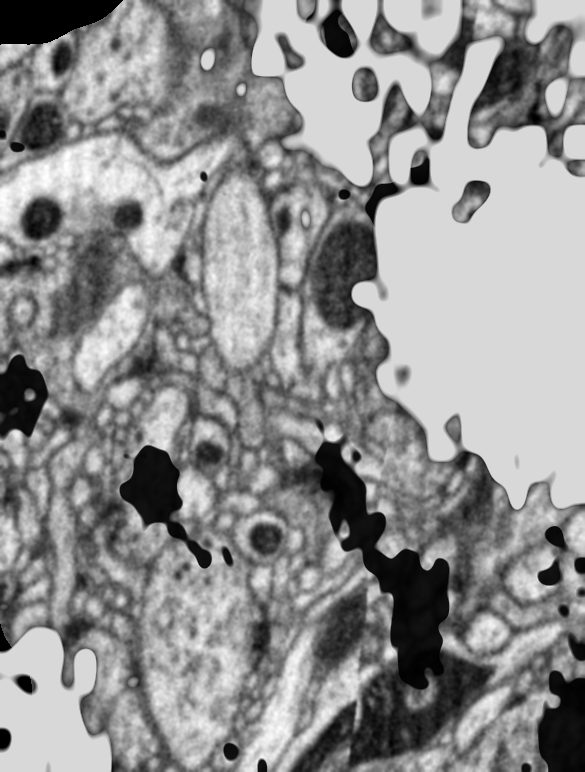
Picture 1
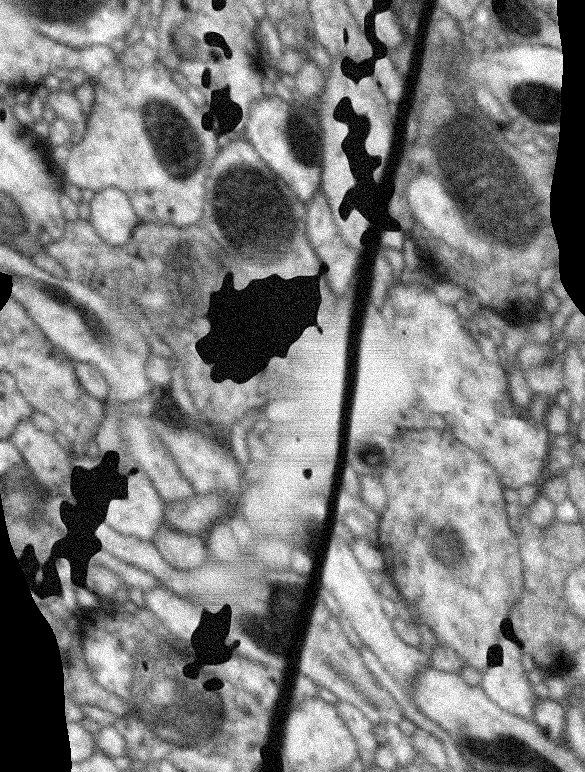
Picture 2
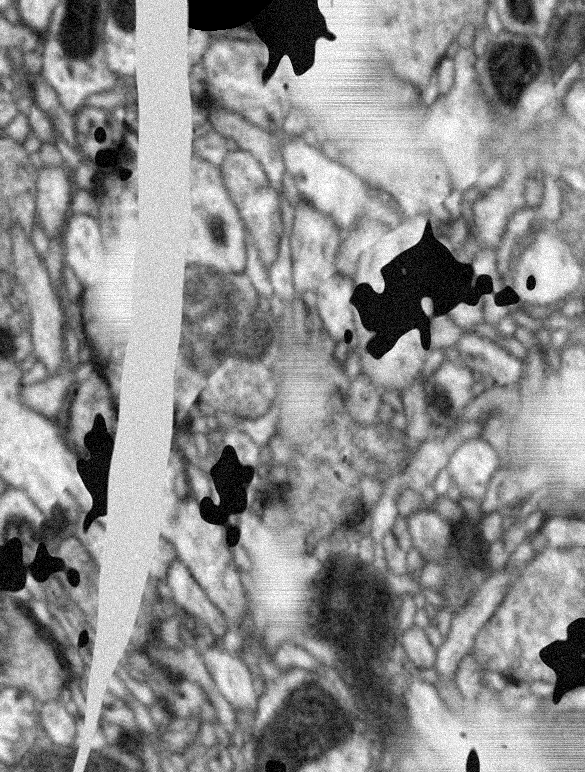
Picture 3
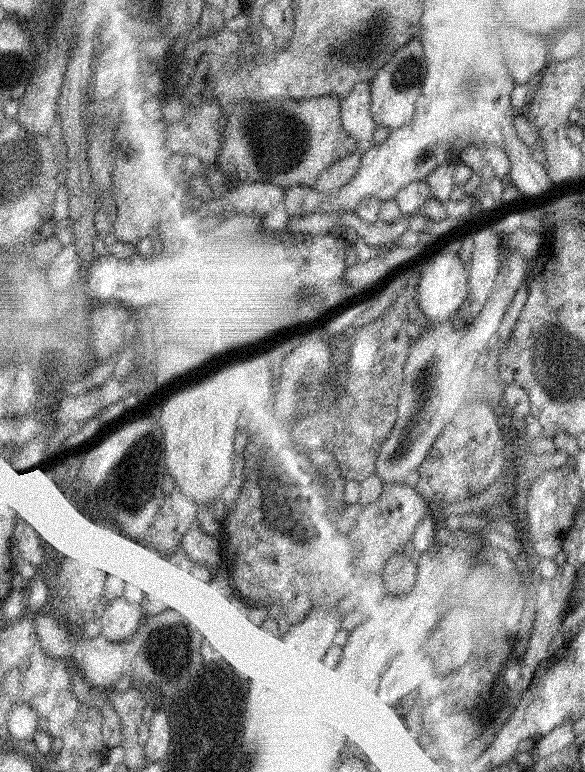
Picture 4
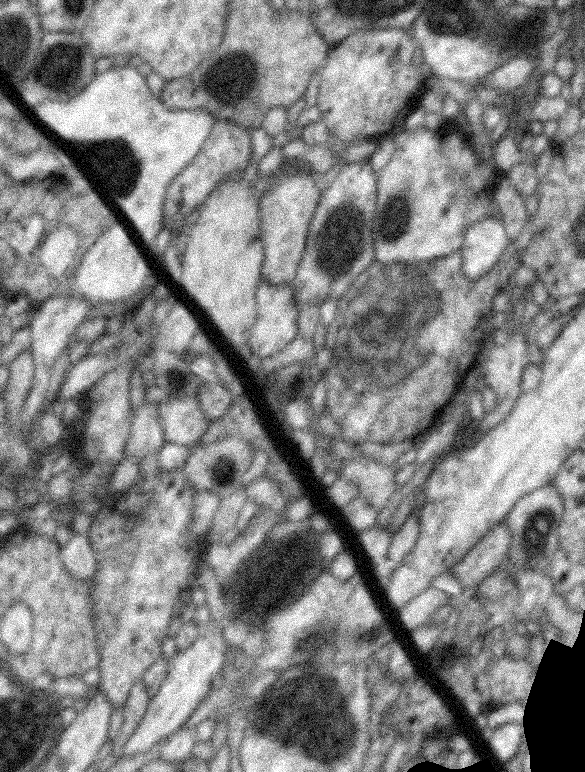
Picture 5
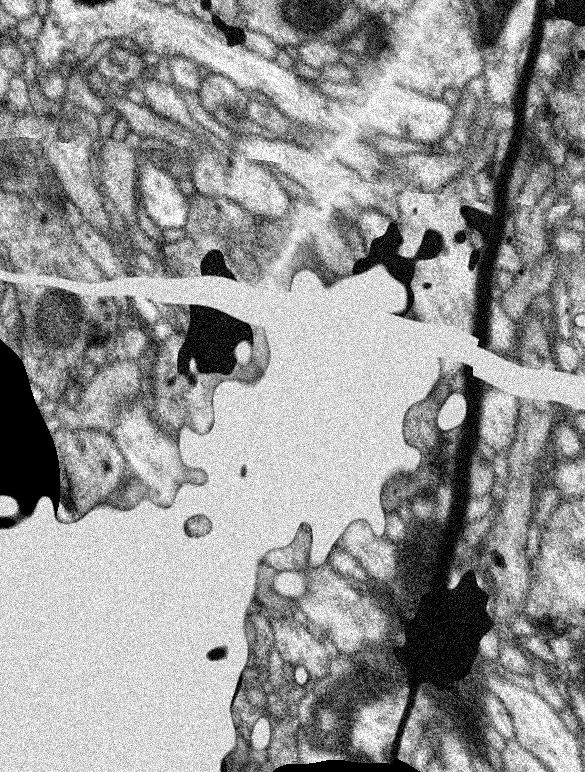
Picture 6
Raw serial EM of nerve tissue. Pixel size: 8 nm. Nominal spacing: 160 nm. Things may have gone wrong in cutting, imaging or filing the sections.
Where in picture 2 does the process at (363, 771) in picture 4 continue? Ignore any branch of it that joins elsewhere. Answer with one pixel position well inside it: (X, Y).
(180, 617)

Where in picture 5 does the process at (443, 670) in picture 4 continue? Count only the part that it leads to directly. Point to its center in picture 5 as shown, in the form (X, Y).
(486, 557)

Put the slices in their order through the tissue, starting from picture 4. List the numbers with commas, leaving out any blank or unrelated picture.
4, 6, 3, 5, 1, 2

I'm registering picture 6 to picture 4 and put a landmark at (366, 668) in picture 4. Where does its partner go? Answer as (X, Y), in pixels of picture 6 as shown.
(314, 582)

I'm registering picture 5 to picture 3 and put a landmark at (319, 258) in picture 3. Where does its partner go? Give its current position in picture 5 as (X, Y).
(271, 265)

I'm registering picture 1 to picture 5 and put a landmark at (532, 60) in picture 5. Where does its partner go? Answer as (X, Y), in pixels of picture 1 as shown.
(505, 109)

